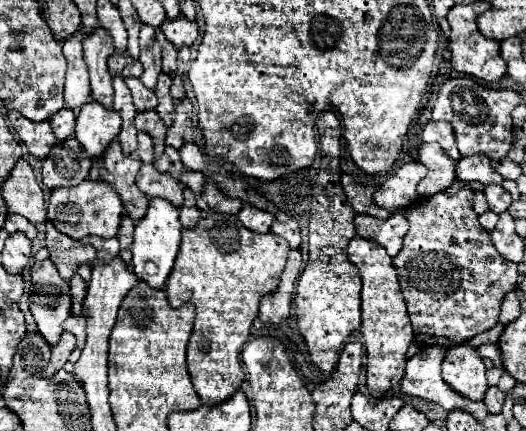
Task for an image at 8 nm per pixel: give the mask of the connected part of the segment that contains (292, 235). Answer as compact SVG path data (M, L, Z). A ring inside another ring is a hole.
M275 221L271 231L275 235L281 235L283 239L289 241L291 249L297 249L299 247L299 241L301 241L301 233L299 233L299 225L295 221L287 221L287 223L281 223L281 221Z

